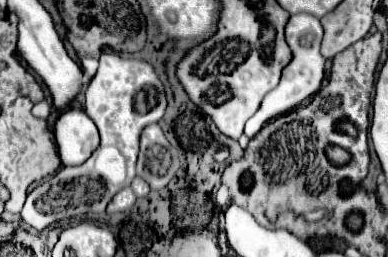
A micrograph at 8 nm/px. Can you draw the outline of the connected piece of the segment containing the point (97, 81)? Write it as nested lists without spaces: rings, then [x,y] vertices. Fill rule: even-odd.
[[[104,53],[100,67],[84,91],[84,111],[100,131],[100,145],[92,157],[78,167],[62,167],[50,181],[38,185],[20,211],[26,225],[42,231],[50,223],[84,213],[104,213],[110,199],[134,179],[138,139],[146,125],[158,123],[166,111],[164,87],[152,65],[142,59]]]

